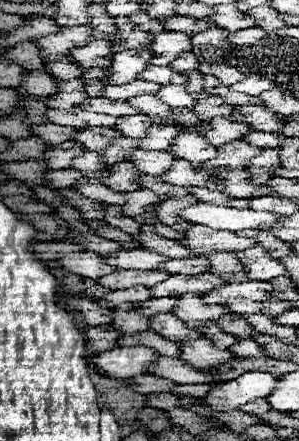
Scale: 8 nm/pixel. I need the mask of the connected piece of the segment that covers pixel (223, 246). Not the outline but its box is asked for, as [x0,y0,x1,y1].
[182,226,258,256]

